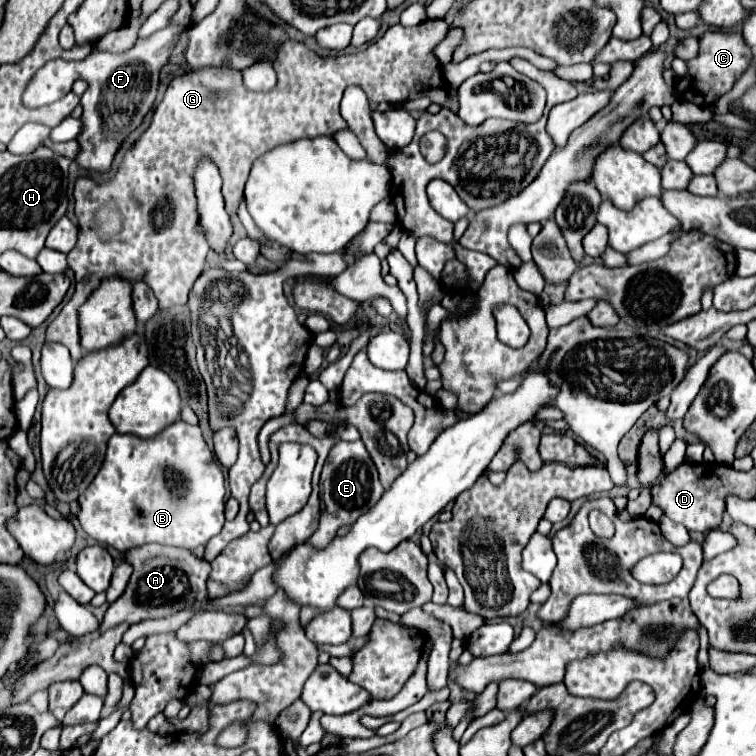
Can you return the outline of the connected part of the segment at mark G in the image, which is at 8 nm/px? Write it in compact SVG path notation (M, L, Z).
M425 20L417 26L403 28L401 24L389 28L383 38L369 44L361 52L337 54L321 58L311 52L303 42L287 40L279 46L275 54L275 70L277 84L273 92L251 92L243 84L243 74L235 68L223 64L221 68L199 68L199 72L185 72L171 80L167 86L165 98L157 106L153 114L153 122L149 130L137 140L135 148L125 156L119 172L105 184L97 184L89 178L79 178L75 184L75 216L79 220L79 240L75 248L67 254L69 268L75 272L75 296L67 306L59 312L59 316L47 328L49 342L61 342L69 348L71 358L77 362L83 356L79 344L79 322L77 308L89 298L89 294L99 286L99 282L111 274L119 274L131 282L143 280L157 296L159 308L171 308L177 304L185 304L193 282L199 278L205 266L207 242L197 232L197 196L195 196L195 180L193 172L199 160L211 160L223 178L223 198L225 210L229 214L237 214L239 202L243 200L243 188L249 176L251 164L267 150L299 140L299 138L317 138L329 136L333 138L337 132L345 130L345 120L339 114L339 102L349 86L359 86L371 104L389 102L401 104L411 98L427 96L429 100L439 104L441 108L449 108L457 114L459 100L451 96L443 84L441 64L435 58L433 50L447 36L445 20Z

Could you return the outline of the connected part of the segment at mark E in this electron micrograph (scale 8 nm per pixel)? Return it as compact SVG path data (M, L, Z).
M339 440L329 450L329 456L321 472L321 520L319 520L319 528L309 538L309 544L313 548L325 548L341 526L353 524L361 514L365 514L381 498L383 492L385 490L379 482L377 468L369 452L365 450L365 444L361 440L357 442Z

